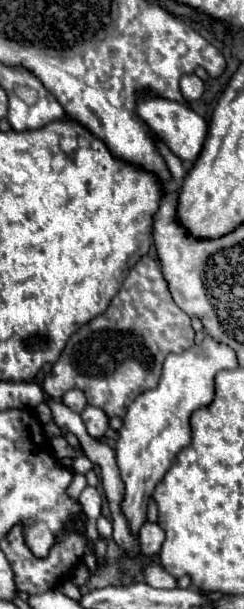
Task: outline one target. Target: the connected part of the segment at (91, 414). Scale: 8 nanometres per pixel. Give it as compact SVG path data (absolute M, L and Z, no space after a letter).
M87 406L81 416L83 416L83 422L85 422L87 432L91 436L95 436L95 438L103 438L105 436L105 430L109 428L109 418L101 408Z

